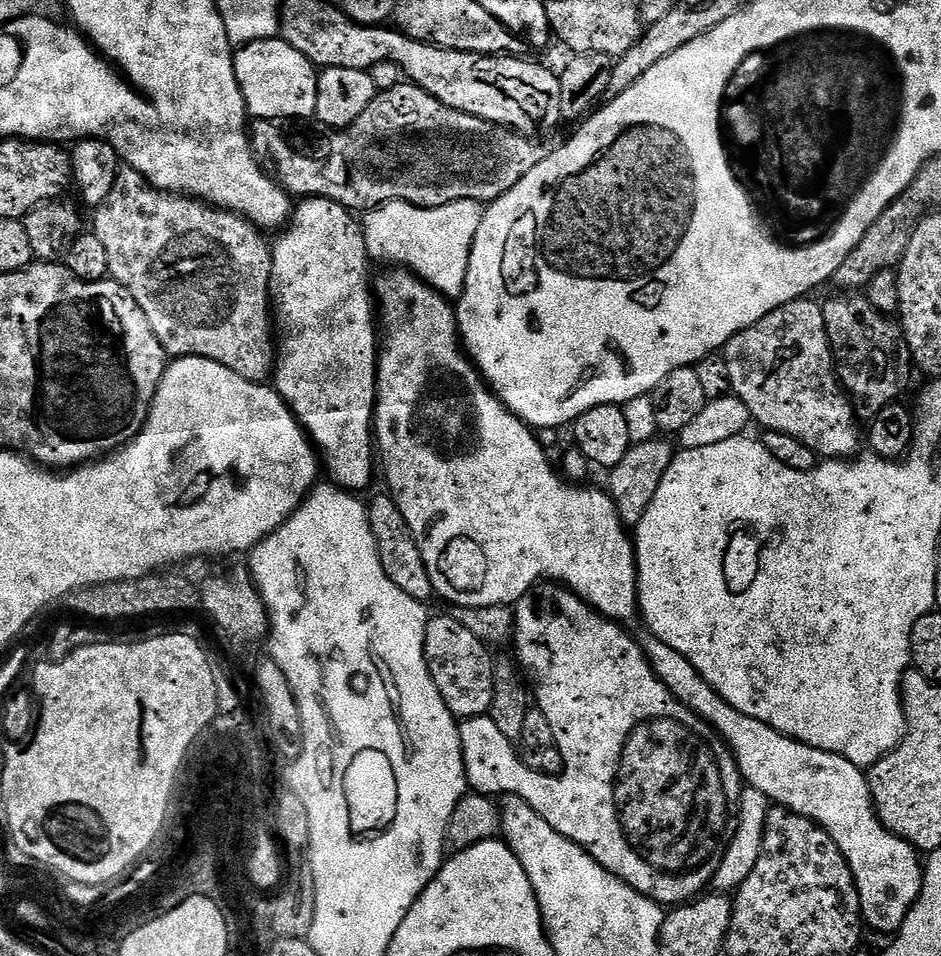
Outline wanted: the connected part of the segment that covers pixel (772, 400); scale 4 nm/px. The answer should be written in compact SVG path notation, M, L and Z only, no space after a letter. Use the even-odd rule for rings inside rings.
M812 298L791 300L786 302L786 306L778 306L773 312L766 314L766 318L762 318L754 326L742 330L737 336L730 338L722 349L722 355L726 362L726 370L730 370L732 392L739 400L746 402L753 421L757 425L760 423L762 427L769 428L769 433L775 434L781 432L782 434L790 434L790 438L798 438L798 442L806 442L806 446L810 446L810 450L814 450L817 457L824 460L847 460L855 457L861 451L862 428L859 428L861 425L858 423L856 410L853 408L851 400L848 399L848 393L841 389L840 381L836 378L836 366L832 363L832 351L828 345L826 322L822 318L822 307L819 303L815 304Z

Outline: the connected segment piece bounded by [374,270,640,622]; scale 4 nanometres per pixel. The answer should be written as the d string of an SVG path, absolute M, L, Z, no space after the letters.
M384 270L380 277L375 277L374 280L374 296L378 301L378 320L382 325L382 335L378 340L378 359L376 362L376 414L374 417L374 444L378 449L378 460L384 463L384 476L388 479L387 491L390 493L392 500L398 506L398 510L402 510L402 518L406 518L406 526L410 526L410 534L414 534L414 542L418 542L418 550L422 554L422 562L426 562L426 570L430 574L430 582L432 583L432 591L437 597L441 596L444 600L449 600L449 605L457 608L469 608L470 606L502 606L503 604L514 606L525 596L532 588L536 587L541 582L555 582L567 589L580 600L586 601L590 607L602 616L607 616L613 622L625 622L624 620L637 619L638 605L640 599L638 598L638 590L636 589L636 550L634 547L633 537L630 535L629 529L620 521L620 515L616 509L616 503L612 501L612 497L608 495L607 491L596 488L580 488L584 486L577 486L575 483L569 482L559 471L552 469L552 464L548 461L548 456L544 453L542 445L536 441L537 433L529 428L523 420L519 420L512 411L503 404L488 386L487 380L480 375L479 368L472 363L461 339L460 330L456 327L456 310L455 307L440 293L435 292L429 284L425 284L419 276L407 270Z

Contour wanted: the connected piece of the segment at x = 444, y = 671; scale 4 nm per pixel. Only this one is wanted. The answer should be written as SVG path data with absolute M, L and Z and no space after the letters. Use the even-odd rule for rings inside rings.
M451 614L433 615L429 619L424 639L426 666L430 670L430 678L434 678L434 686L438 686L438 694L442 694L452 715L461 721L472 720L476 716L488 716L492 711L494 656L488 652L491 652L489 645L478 642L478 638L474 638L474 634L470 634L470 630L466 630L466 626L462 626L462 622L455 620Z

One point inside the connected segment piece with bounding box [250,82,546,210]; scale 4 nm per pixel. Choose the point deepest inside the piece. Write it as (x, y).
(406, 145)

